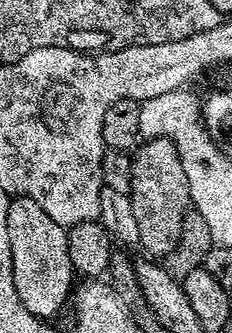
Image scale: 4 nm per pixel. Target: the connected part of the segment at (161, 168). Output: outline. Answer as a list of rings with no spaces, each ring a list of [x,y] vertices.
[[[150,139],[135,148],[130,159],[131,169],[127,190],[134,209],[134,221],[138,221],[139,246],[152,254],[149,256],[163,257],[178,245],[184,220],[190,211],[188,182],[180,158],[169,140]]]

